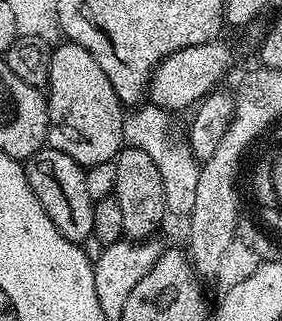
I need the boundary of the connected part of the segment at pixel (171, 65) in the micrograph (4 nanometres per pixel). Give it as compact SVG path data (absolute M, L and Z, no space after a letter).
M218 37L203 45L191 45L171 53L160 66L153 71L149 82L148 98L155 106L174 113L188 112L218 86L217 83L233 67L233 47Z

